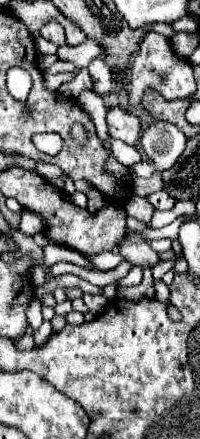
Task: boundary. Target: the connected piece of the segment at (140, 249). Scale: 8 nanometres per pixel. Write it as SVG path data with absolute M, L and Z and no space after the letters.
M128 237L118 241L120 245L120 253L124 257L124 261L128 261L130 265L140 265L140 267L154 267L158 263L158 253L150 249L150 245L146 241L130 241Z

